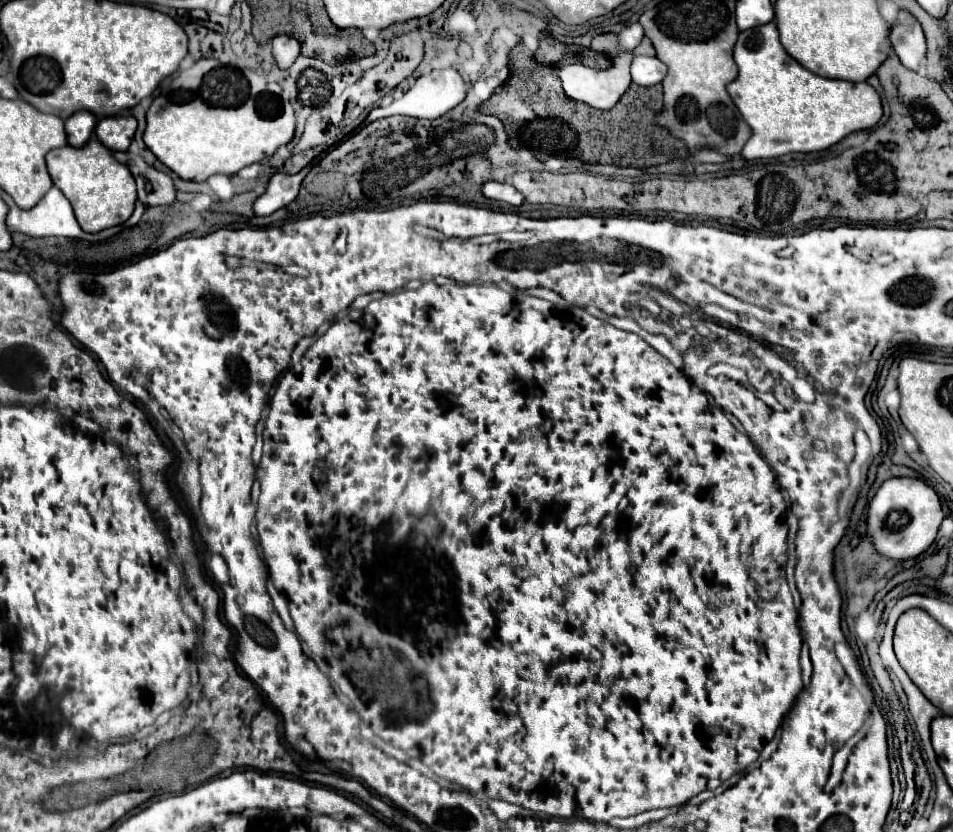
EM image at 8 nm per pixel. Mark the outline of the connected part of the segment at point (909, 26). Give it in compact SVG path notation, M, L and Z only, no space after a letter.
M899 11L897 23L891 27L891 45L907 69L919 71L927 53L927 45L923 29L911 13Z

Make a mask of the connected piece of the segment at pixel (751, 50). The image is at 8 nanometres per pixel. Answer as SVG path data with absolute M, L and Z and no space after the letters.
M775 21L741 31L739 41L735 45L735 63L739 67L739 77L727 85L727 91L735 101L737 109L741 111L743 119L753 129L751 141L747 141L741 151L743 159L773 159L785 153L823 151L839 143L843 137L847 137L853 131L875 127L883 117L881 97L875 91L875 87L871 87L867 81L851 83L843 79L825 79L813 75L785 51L785 47L779 41L779 31Z

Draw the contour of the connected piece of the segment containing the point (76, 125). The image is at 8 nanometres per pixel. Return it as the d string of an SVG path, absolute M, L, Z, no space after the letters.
M85 111L73 113L73 117L69 117L65 121L67 143L71 147L83 147L89 141L89 137L95 129L95 123L97 123L97 119L93 117L93 113L85 113Z

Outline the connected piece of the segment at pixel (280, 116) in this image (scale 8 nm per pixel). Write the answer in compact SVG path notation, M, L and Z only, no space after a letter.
M199 59L191 69L179 71L171 81L161 85L161 93L147 111L145 145L153 155L185 181L207 181L211 175L235 175L239 169L271 157L277 147L287 145L295 135L295 113L281 99L281 87L269 83L253 71L221 65L217 59Z

